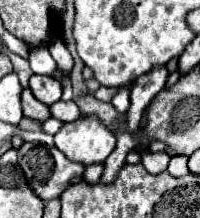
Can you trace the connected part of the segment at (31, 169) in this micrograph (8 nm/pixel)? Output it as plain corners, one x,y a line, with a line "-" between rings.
43,143
21,145
21,169
29,187
41,197
41,201
61,199
61,193
71,187
75,177
83,177
85,165
75,165
57,147

